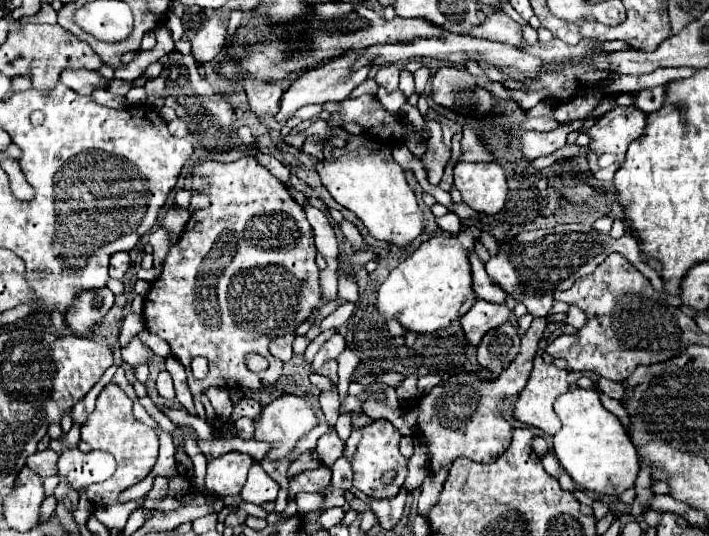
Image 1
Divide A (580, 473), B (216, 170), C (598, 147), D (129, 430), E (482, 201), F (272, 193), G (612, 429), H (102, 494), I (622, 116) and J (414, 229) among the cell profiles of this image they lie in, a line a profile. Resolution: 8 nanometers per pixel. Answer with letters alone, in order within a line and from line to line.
A G
B F
C I
D H
E
J

